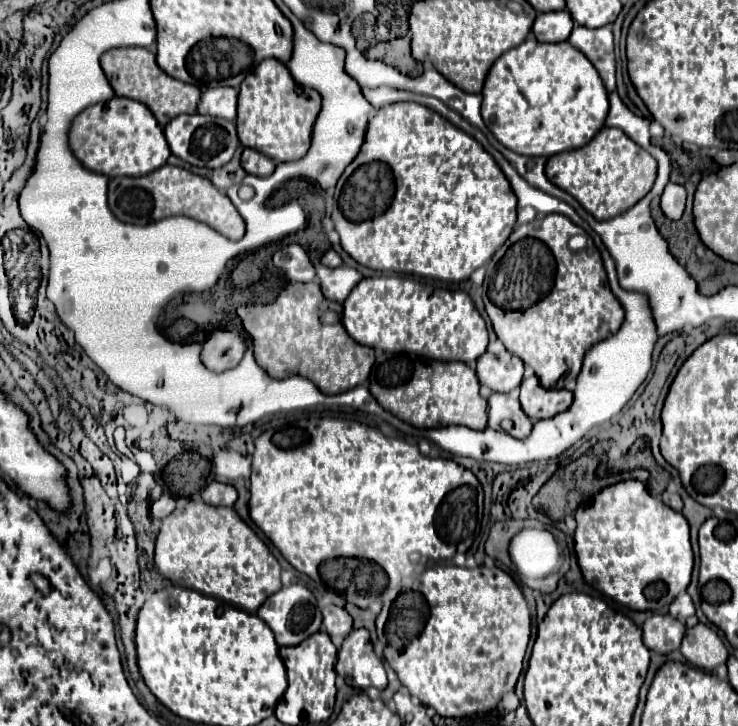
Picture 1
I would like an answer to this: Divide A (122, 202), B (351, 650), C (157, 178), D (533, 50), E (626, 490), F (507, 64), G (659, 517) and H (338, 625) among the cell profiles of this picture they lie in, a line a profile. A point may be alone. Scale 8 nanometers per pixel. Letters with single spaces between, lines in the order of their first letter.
A C
B
D F
E G
H

